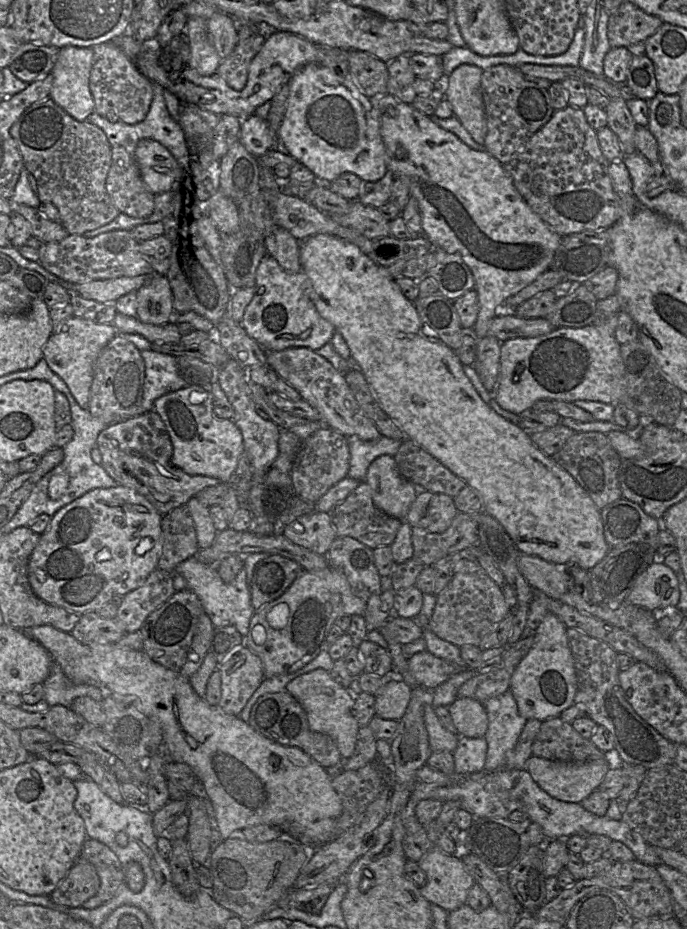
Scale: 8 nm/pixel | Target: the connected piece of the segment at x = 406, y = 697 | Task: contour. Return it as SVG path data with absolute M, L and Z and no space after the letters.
M390 676L375 694L376 716L399 721L410 702L412 688L397 676Z

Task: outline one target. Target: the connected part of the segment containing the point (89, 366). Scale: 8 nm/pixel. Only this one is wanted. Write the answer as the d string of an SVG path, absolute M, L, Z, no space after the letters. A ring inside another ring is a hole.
M70 317L53 329L43 346L43 359L53 372L64 380L82 408L88 408L94 365L98 354L116 334L118 332L112 324L100 324L91 320Z

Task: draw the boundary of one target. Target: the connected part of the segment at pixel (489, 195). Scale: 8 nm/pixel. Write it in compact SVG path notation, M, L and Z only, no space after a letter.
M388 93L381 96L371 97L370 100L373 107L377 110L377 119L380 122L380 134L386 149L387 170L391 170L396 176L404 176L408 178L410 195L416 199L421 213L423 235L431 242L433 247L441 248L448 253L459 254L472 272L475 281L474 289L478 296L479 312L471 334L477 340L484 338L488 334L488 327L491 320L503 309L505 300L525 288L540 274L550 268L562 236L551 230L530 208L515 188L513 179L509 172L504 168L504 165L486 150L474 150L470 148L457 135L435 124L429 116L424 115L411 104L401 102Z

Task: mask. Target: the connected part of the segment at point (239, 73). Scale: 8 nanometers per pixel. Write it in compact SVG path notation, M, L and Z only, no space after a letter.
M254 34L238 42L233 53L221 61L217 73L231 88L242 90L246 86L250 64L266 38L266 36Z

